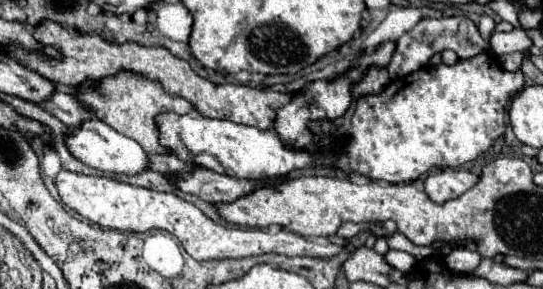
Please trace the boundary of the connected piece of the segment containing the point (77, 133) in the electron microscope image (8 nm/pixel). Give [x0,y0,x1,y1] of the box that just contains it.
[66,119,150,175]

